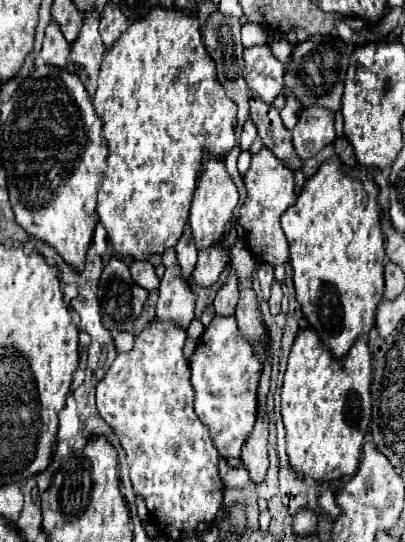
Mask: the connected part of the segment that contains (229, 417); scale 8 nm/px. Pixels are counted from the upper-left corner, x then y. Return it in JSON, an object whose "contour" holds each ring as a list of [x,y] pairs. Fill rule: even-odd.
{"contour":[[[214,316],[198,340],[190,360],[192,386],[196,390],[194,410],[210,428],[214,446],[222,458],[240,456],[242,446],[256,422],[256,390],[262,364],[250,342],[240,334],[236,316]]]}

